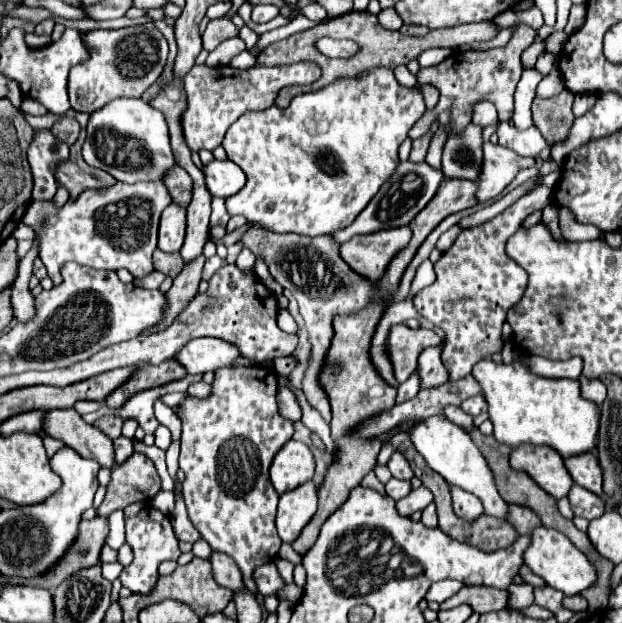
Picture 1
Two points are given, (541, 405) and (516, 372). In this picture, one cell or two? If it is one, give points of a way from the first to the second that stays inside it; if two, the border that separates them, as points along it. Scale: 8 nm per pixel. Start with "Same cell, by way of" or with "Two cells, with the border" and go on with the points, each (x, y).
Same cell, by way of (535, 397)

